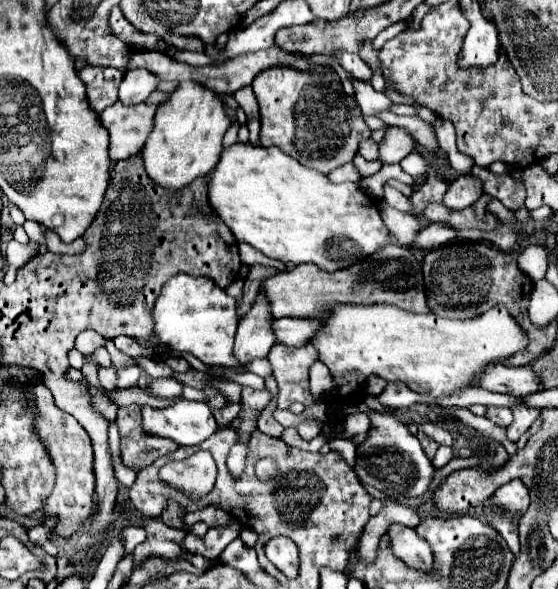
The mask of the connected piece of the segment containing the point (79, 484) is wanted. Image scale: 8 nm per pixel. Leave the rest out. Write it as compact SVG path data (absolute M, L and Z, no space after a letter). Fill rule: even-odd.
M44 384L36 386L20 386L30 394L30 402L36 406L36 424L34 430L40 436L40 442L46 446L48 456L52 458L52 464L56 464L56 484L52 494L46 498L42 514L44 518L54 516L56 526L52 528L52 534L68 540L72 538L78 530L84 528L84 524L92 518L94 514L94 494L96 494L96 478L94 478L94 454L92 454L92 444L88 438L88 432L76 422L74 416L68 412L60 410L54 406L54 398L50 390Z

